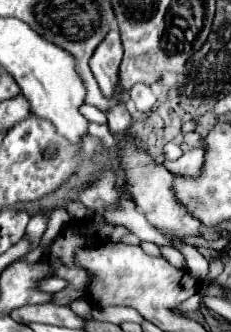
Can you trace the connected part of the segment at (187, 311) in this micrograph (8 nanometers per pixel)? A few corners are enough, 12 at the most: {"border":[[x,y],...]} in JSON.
{"border":[[201,295],[185,299],[177,307],[181,315],[191,315],[199,309]]}

